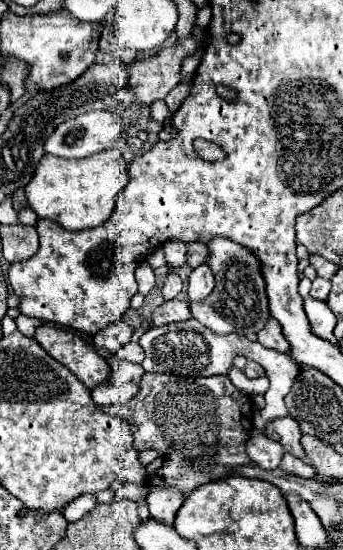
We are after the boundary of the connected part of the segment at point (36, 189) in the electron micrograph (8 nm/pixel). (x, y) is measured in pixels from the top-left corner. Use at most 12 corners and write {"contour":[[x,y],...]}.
{"contour":[[118,148],[44,154],[30,208],[66,230],[102,226],[128,166]]}

